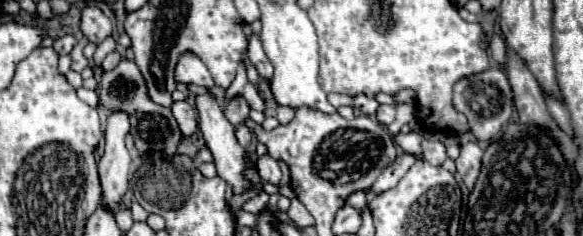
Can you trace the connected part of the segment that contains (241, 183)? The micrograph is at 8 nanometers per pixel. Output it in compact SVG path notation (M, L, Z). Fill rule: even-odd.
M199 94L197 96L197 110L199 110L199 128L203 132L203 138L205 138L205 144L207 148L211 150L213 154L213 162L217 166L217 174L233 186L233 194L243 194L251 188L251 182L245 178L245 170L247 170L247 152L245 148L237 142L235 138L235 128L231 126L231 122L227 120L223 108L207 94Z

